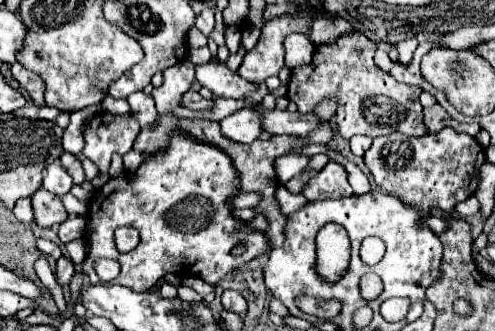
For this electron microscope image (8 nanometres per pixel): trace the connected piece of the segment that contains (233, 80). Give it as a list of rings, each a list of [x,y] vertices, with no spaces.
[[[213,61],[205,65],[195,65],[195,79],[201,83],[201,87],[207,87],[213,93],[213,97],[241,99],[257,89],[253,83],[247,83],[235,71],[227,69],[225,63]]]

